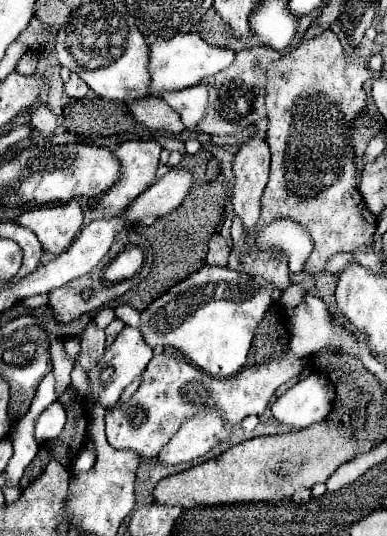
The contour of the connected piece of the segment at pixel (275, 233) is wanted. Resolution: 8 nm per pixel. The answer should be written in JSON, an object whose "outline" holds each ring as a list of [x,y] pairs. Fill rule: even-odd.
{"outline":[[[276,218],[256,234],[256,246],[268,254],[284,254],[288,270],[300,274],[312,252],[310,234],[292,220]]]}

